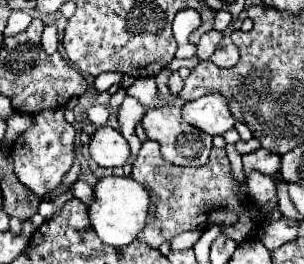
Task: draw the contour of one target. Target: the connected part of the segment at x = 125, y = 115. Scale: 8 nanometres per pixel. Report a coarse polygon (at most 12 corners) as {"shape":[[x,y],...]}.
{"shape":[[126,97],[118,111],[119,130],[129,143],[129,161],[123,166],[130,177],[142,145],[135,134],[147,108]]}

